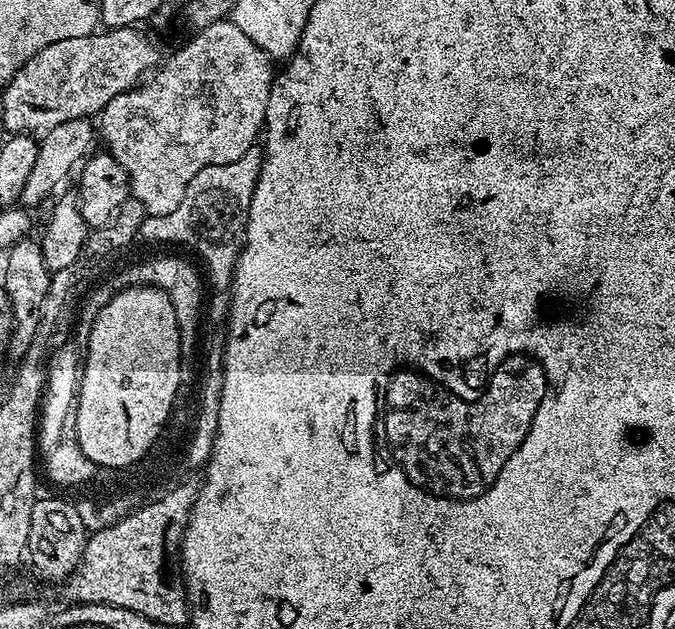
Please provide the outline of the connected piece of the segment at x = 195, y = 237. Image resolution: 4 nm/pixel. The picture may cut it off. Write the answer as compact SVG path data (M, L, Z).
M253 150L242 154L242 158L233 164L206 166L206 170L198 170L190 186L186 186L186 198L178 202L178 210L161 216L145 215L139 239L185 244L208 263L208 272L214 283L231 285L236 260L244 249L244 232L248 229L250 204L260 174L261 159L261 153Z

